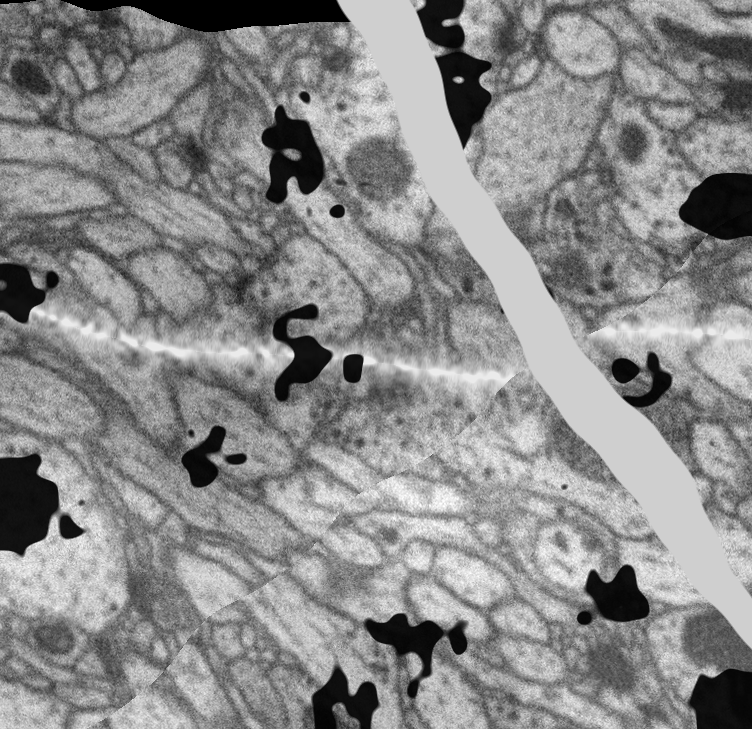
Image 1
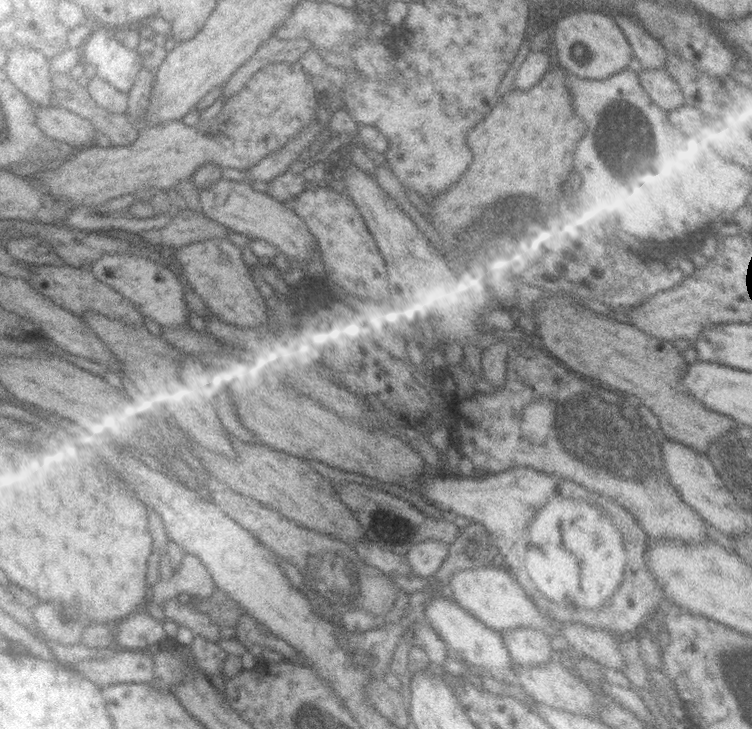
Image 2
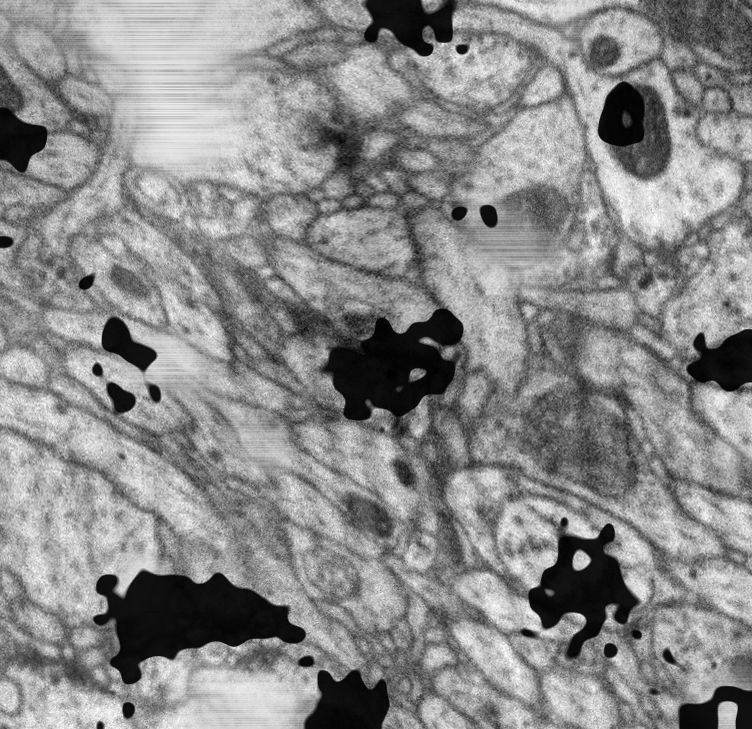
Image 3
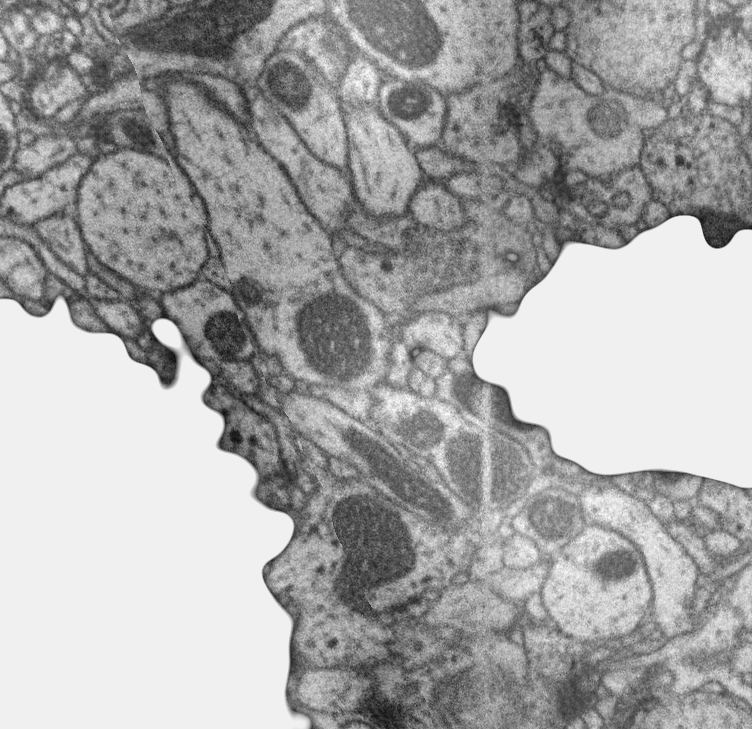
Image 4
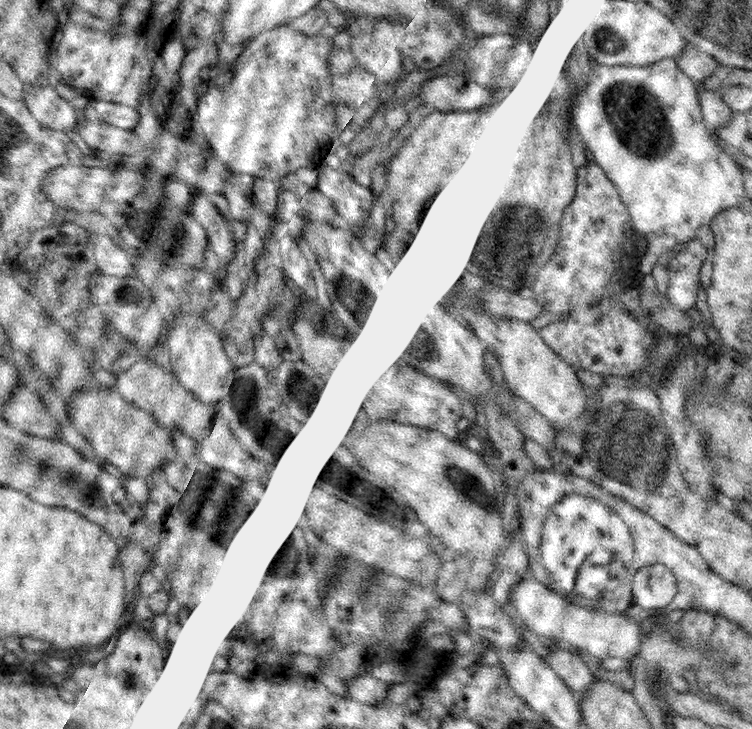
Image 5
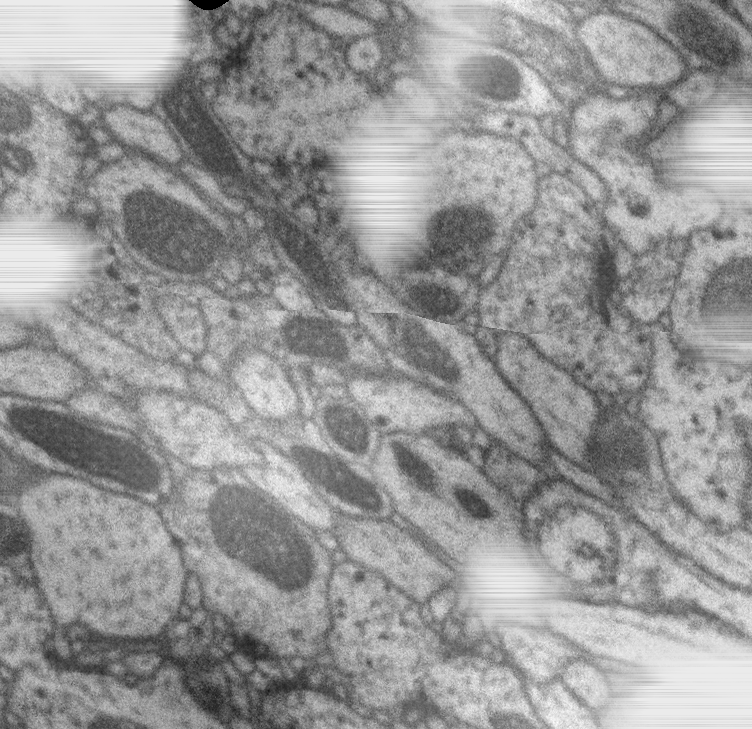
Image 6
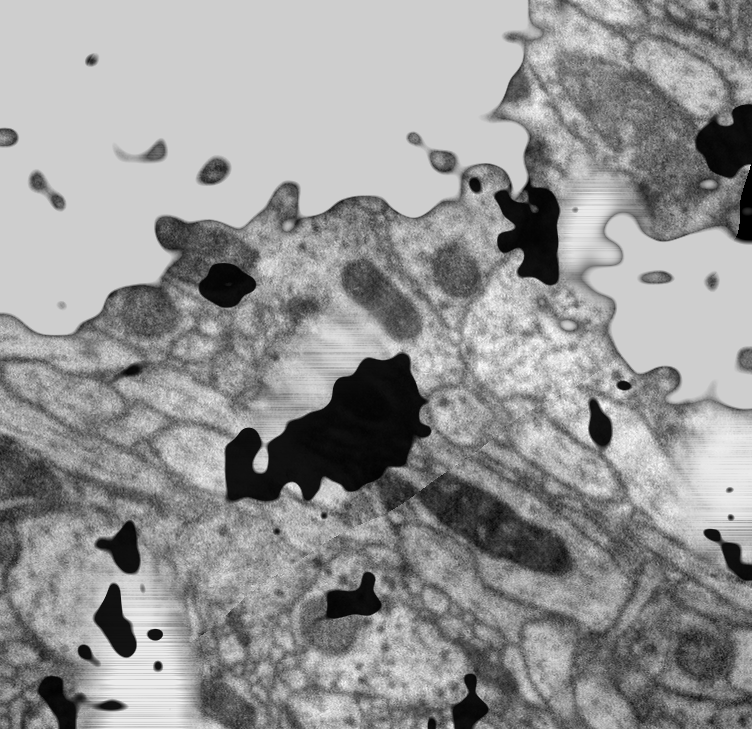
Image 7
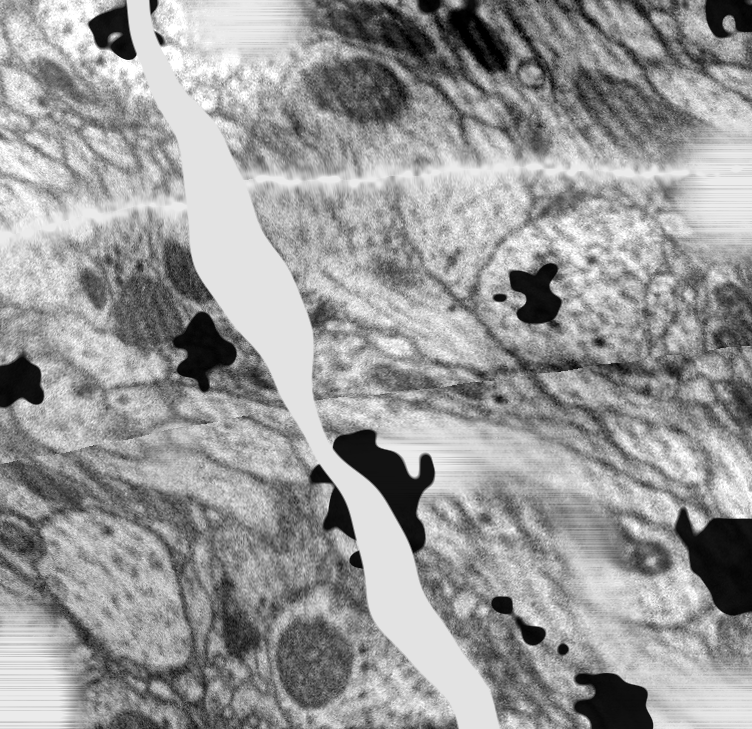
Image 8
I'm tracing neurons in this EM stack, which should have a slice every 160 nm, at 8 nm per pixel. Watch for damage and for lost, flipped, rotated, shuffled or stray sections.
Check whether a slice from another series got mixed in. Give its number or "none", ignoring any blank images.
4

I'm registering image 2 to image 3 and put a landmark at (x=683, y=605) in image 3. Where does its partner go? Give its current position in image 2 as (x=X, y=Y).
(x=702, y=615)

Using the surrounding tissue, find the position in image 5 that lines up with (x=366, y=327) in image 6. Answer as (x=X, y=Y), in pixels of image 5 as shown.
(x=329, y=302)

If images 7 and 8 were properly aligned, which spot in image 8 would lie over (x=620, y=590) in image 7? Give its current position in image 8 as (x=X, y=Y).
(x=674, y=577)

